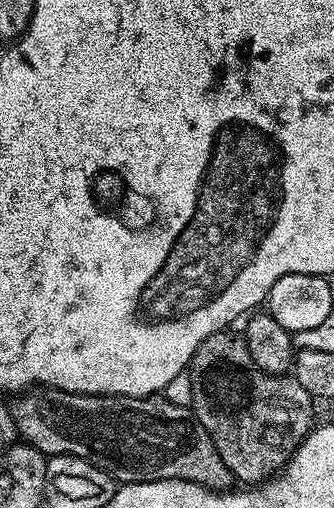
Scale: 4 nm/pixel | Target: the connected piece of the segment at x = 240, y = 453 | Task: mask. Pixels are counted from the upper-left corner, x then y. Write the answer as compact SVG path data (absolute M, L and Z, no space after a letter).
M224 330L222 332L215 332L209 338L205 338L205 342L201 342L201 346L197 346L197 350L193 354L191 363L189 365L189 375L191 378L191 385L193 386L193 398L191 399L191 408L194 411L196 418L201 422L201 426L205 426L205 430L213 438L213 446L217 446L217 454L221 454L221 458L225 462L225 466L231 472L232 477L236 481L244 480L244 485L253 486L258 482L271 479L287 464L291 459L292 454L297 450L300 442L307 437L308 432L313 427L311 419L315 416L315 408L313 405L313 398L309 394L309 390L305 390L305 386L301 386L301 382L295 380L294 375L284 374L281 376L274 376L268 372L261 371L260 368L255 367L253 362L253 354L249 354L247 349L246 339L234 336L234 331Z

